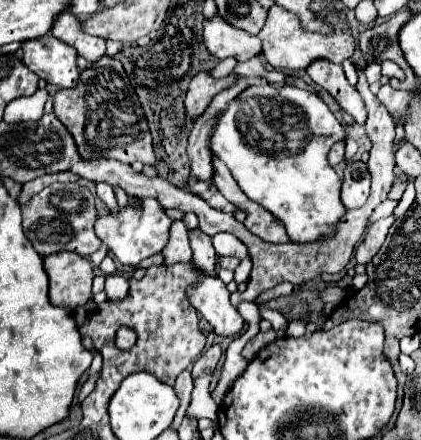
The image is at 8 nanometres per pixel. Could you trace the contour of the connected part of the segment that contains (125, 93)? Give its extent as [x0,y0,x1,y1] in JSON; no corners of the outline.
[54,55,154,165]

